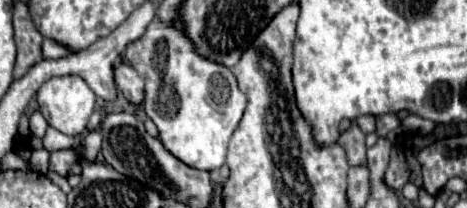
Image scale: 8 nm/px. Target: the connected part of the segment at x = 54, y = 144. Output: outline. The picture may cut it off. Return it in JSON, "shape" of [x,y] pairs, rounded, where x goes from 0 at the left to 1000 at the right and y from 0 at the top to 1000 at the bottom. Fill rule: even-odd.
{"shape":[[[105,611],[101,639],[96,639],[96,659],[92,659],[92,707],[96,707],[101,726],[148,716],[148,707],[156,707],[156,688],[161,688],[156,659],[148,659],[148,649],[139,649],[139,639],[113,620],[113,611]]]}

